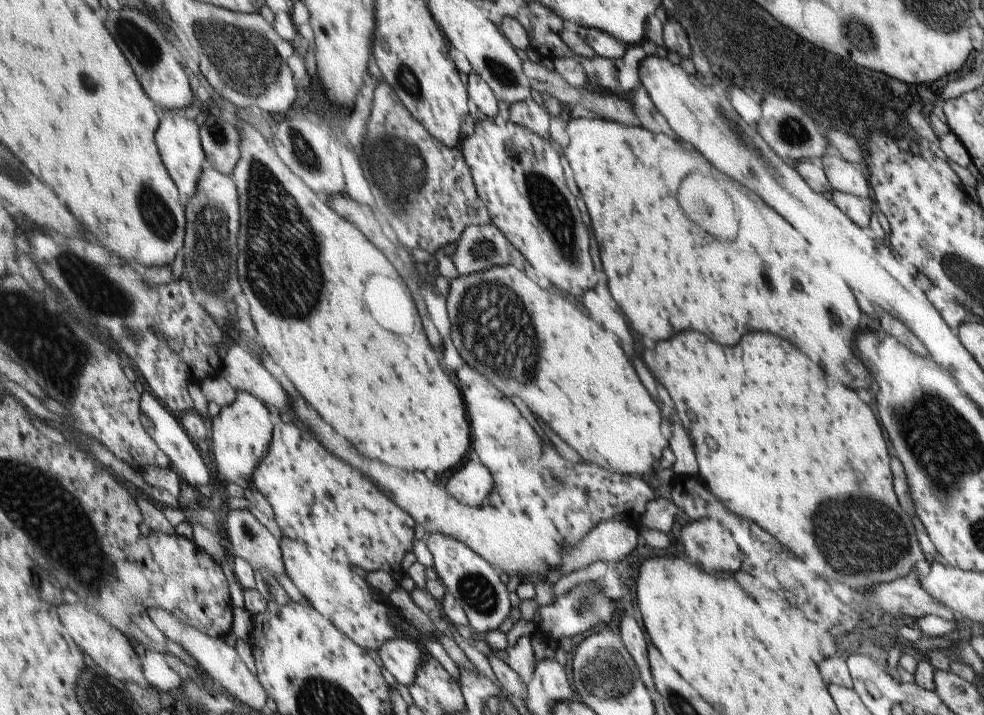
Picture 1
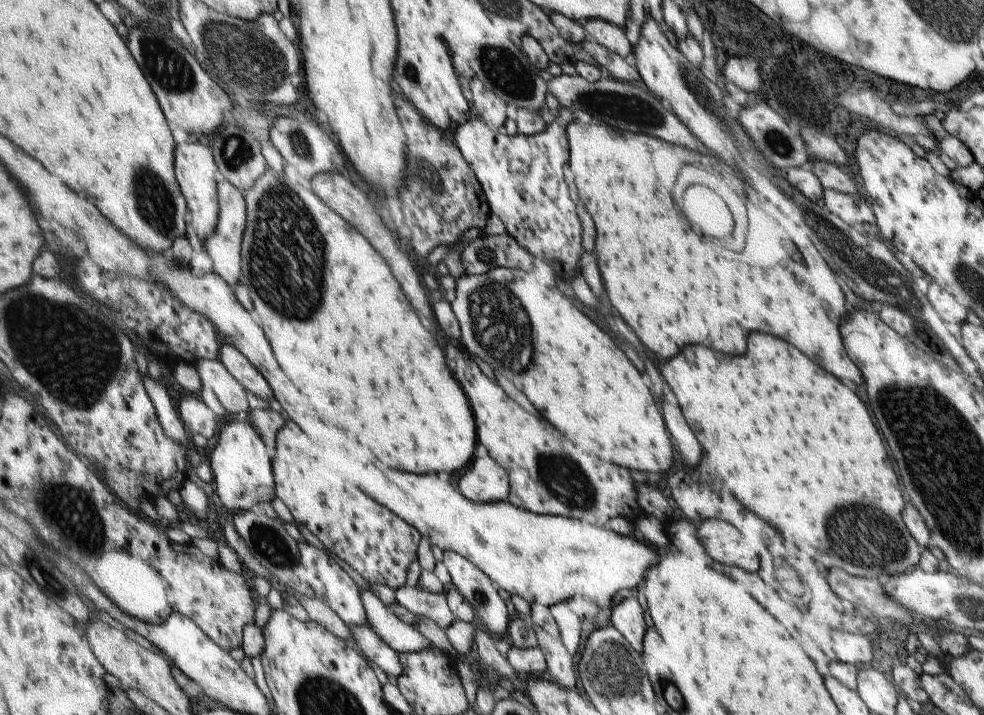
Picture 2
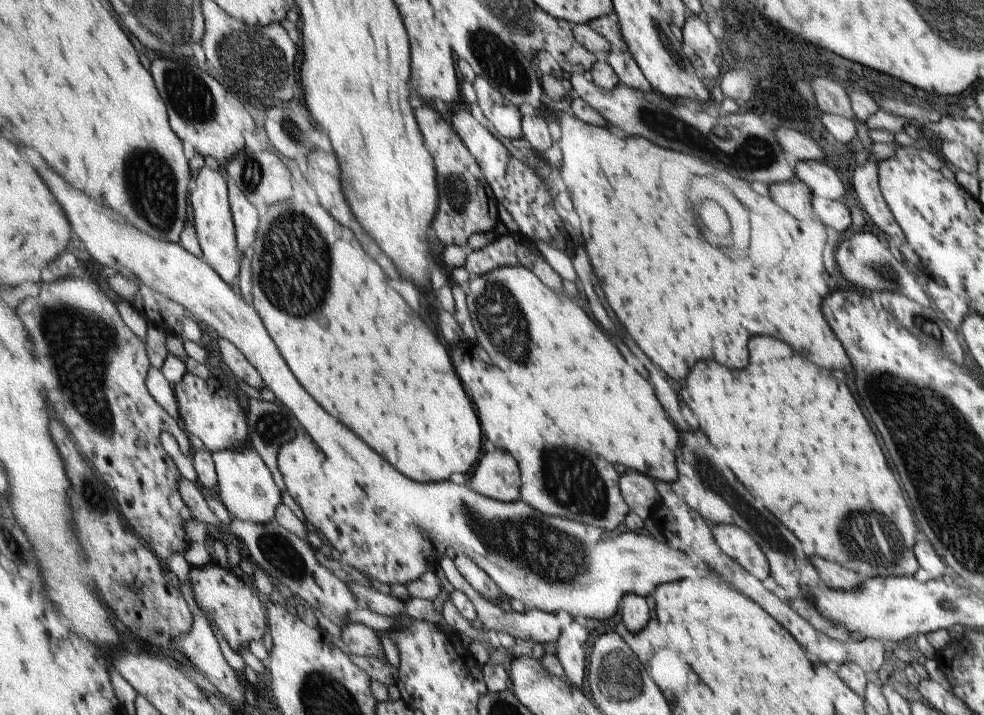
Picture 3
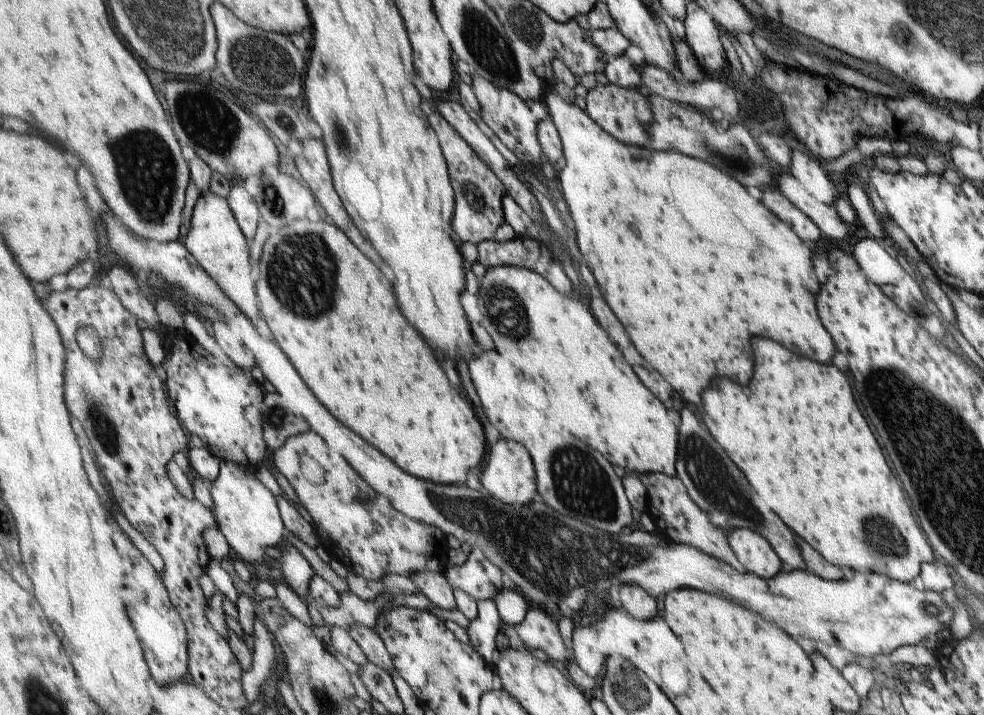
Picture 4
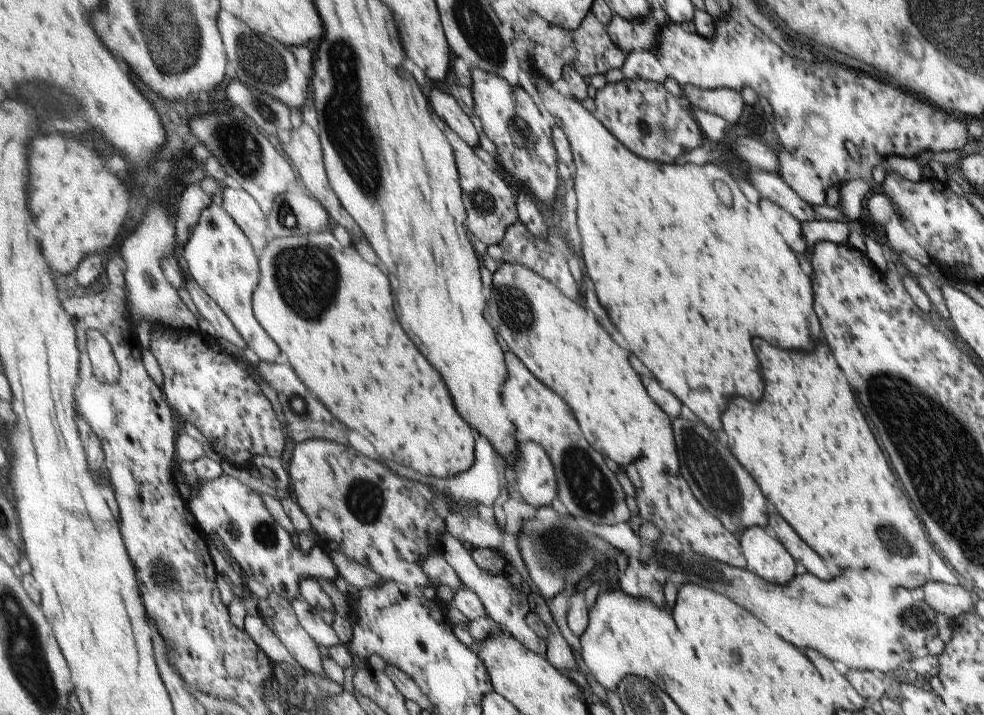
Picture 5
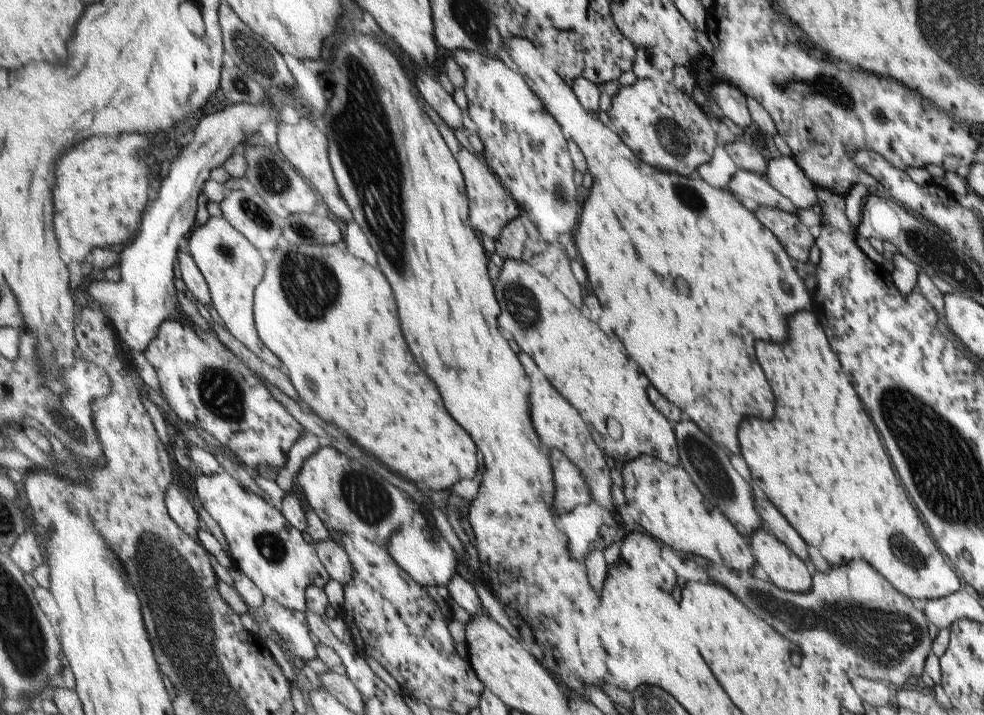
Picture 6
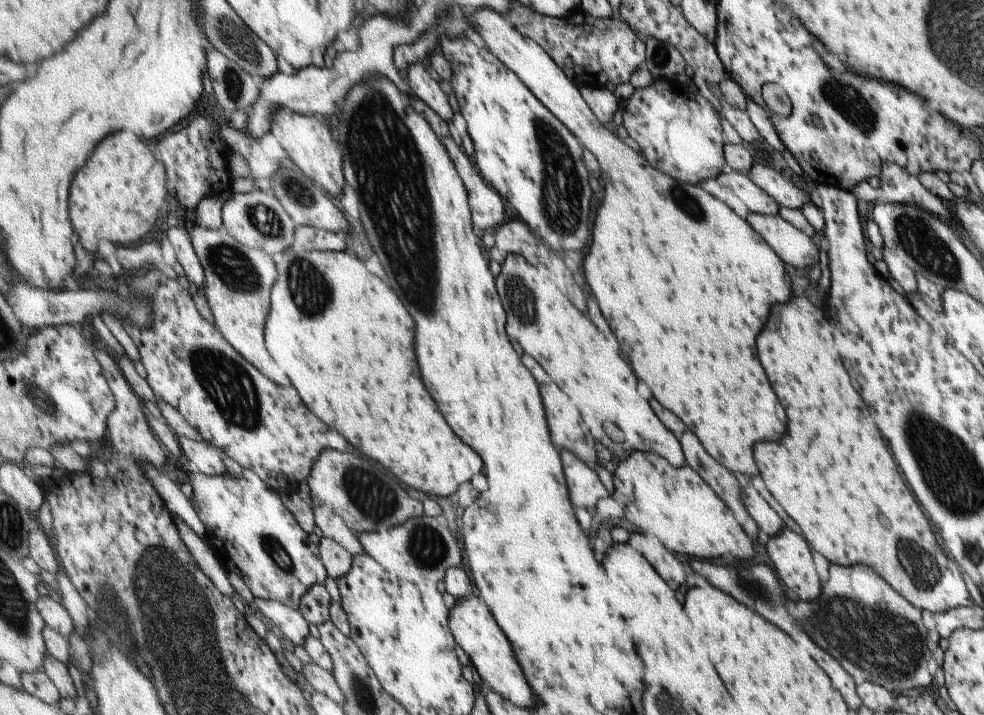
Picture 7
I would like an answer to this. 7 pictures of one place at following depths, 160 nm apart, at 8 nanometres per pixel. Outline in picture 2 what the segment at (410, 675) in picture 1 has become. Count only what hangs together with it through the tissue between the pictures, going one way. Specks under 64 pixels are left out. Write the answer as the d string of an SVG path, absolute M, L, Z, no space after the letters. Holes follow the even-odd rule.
M358 624L349 628L350 635L366 657L386 674L398 677L403 670L400 654L385 642L371 625Z

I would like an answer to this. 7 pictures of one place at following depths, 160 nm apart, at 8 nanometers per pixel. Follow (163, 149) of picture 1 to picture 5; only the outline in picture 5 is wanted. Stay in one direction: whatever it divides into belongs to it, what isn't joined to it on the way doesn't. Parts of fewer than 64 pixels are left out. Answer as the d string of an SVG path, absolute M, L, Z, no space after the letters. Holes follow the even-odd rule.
M213 202L203 211L199 224L194 226L191 238L183 245L182 254L187 260L189 274L197 279L209 296L225 311L248 347L261 361L274 363L281 356L282 350L254 313L253 297L262 275L260 258L255 254L254 248L252 239L233 220L229 211Z

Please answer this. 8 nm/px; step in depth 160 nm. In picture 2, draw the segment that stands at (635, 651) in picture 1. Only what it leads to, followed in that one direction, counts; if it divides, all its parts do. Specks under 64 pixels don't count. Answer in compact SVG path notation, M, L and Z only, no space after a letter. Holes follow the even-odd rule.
M633 596L623 598L612 606L610 618L611 624L624 635L633 650L641 654L645 622L643 622L643 610L637 599Z

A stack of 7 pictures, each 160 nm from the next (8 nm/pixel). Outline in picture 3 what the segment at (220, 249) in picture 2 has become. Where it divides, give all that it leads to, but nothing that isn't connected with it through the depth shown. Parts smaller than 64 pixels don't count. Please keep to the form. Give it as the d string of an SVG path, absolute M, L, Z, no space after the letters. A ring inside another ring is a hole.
M230 183L228 185L230 202L236 231L238 236L238 245L243 253L251 251L251 246L257 236L257 226L259 226L259 212L257 208L249 202L249 198L243 194L239 184Z

